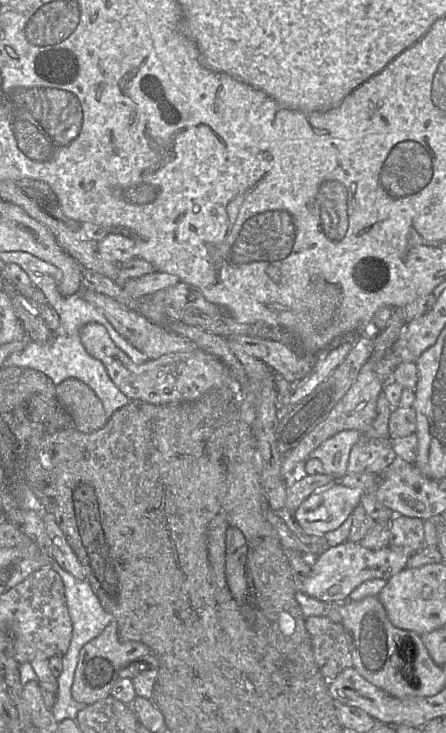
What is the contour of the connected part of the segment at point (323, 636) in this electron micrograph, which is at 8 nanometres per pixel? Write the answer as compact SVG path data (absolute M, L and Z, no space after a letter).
M311 616L306 619L314 657L327 681L334 680L342 671L352 668L353 658L349 640L341 623L325 616Z

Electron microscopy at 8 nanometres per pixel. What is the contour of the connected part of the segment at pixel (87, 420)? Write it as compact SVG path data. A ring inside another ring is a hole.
M68 378L55 387L56 398L71 416L73 426L82 433L100 430L107 423L101 400L84 382Z

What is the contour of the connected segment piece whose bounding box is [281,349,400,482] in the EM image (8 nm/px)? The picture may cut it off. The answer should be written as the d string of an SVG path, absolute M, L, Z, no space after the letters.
M391 349L384 358L378 361L368 359L361 368L355 382L344 397L334 406L329 415L321 421L303 440L283 457L281 473L286 482L290 482L303 473L303 467L309 455L324 441L343 430L365 431L377 415L377 401L385 384L390 381L399 358Z

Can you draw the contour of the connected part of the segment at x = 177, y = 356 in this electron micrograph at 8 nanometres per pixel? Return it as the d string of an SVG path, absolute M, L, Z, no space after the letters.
M89 323L80 330L87 353L101 361L116 387L130 401L142 400L154 405L177 404L195 400L214 388L233 387L234 376L220 359L202 350L194 353L171 353L135 364L110 338L104 326Z

